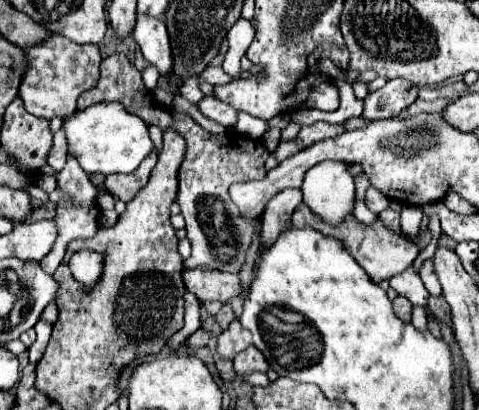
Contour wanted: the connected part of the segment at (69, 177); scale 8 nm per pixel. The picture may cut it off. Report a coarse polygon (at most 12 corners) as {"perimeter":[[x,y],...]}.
{"perimeter":[[66,153],[58,187],[60,235],[40,261],[54,274],[70,241],[98,233],[96,187]]}

